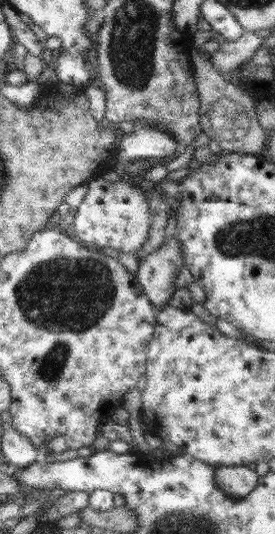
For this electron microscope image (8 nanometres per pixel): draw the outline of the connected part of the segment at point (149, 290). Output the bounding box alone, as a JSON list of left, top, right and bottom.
[136,239,183,310]

